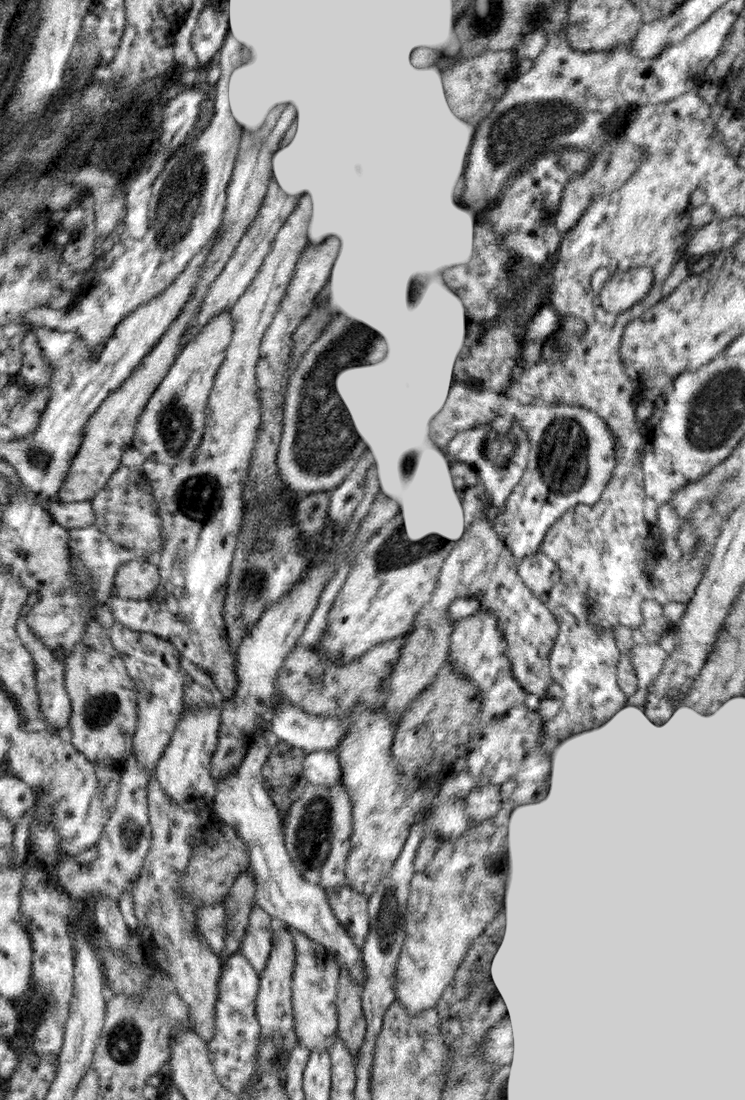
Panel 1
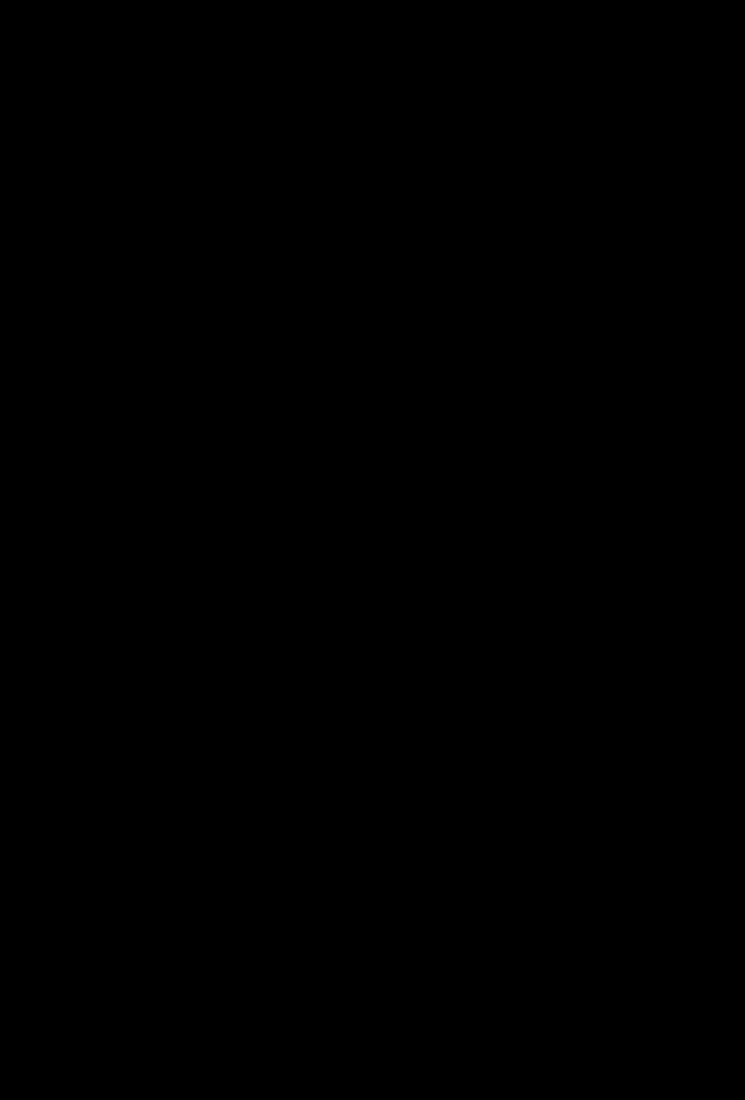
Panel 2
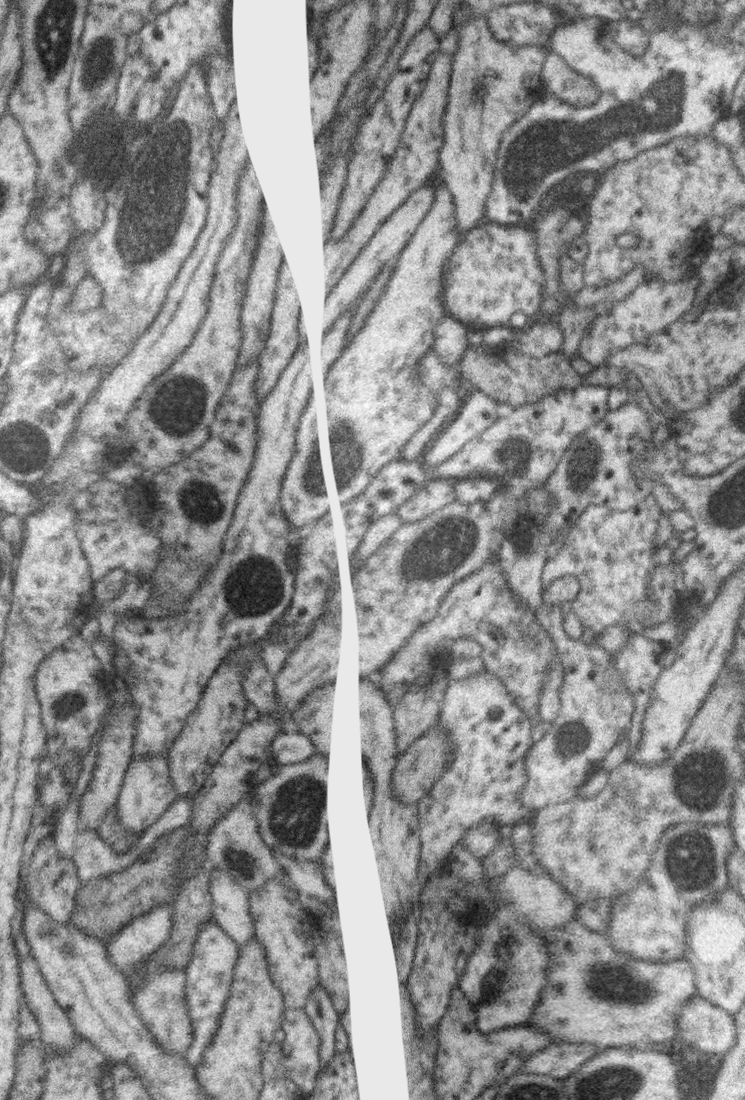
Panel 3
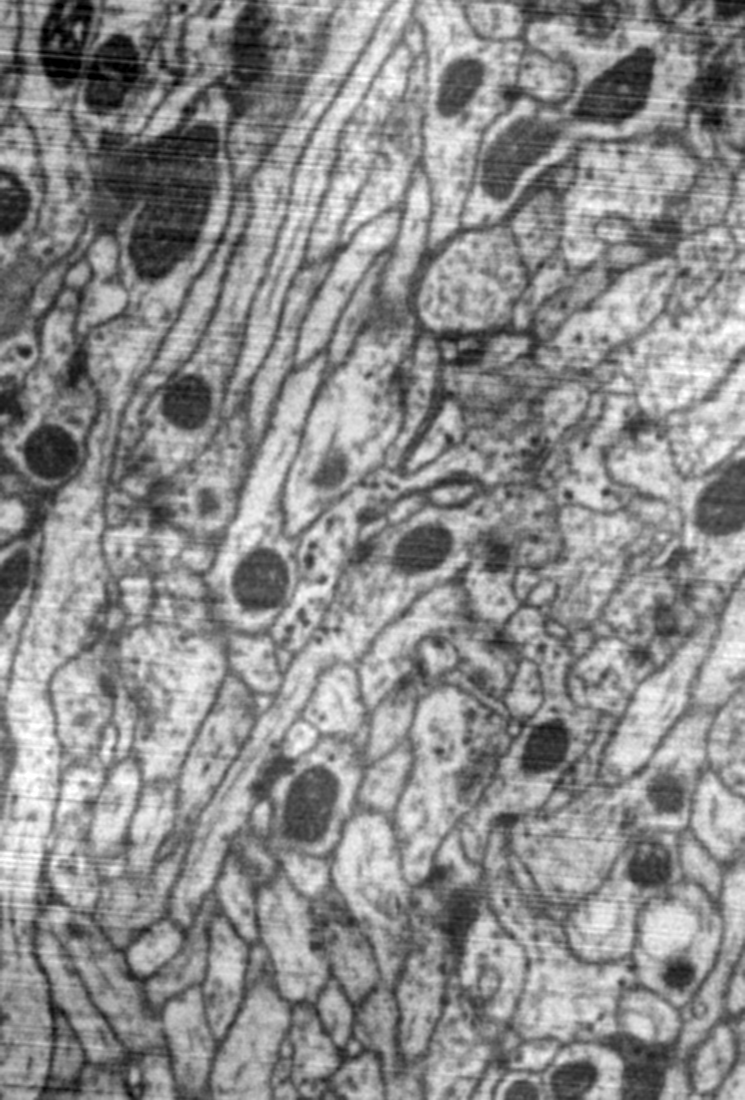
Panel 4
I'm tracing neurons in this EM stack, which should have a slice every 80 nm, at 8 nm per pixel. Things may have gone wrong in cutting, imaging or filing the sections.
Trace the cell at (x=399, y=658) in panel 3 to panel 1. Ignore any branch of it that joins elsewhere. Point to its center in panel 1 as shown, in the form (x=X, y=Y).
(x=483, y=566)

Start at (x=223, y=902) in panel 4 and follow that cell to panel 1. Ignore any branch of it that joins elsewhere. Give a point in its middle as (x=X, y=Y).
(x=257, y=946)

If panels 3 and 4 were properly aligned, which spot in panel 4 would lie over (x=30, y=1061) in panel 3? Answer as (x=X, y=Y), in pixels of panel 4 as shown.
(x=65, y=1058)

